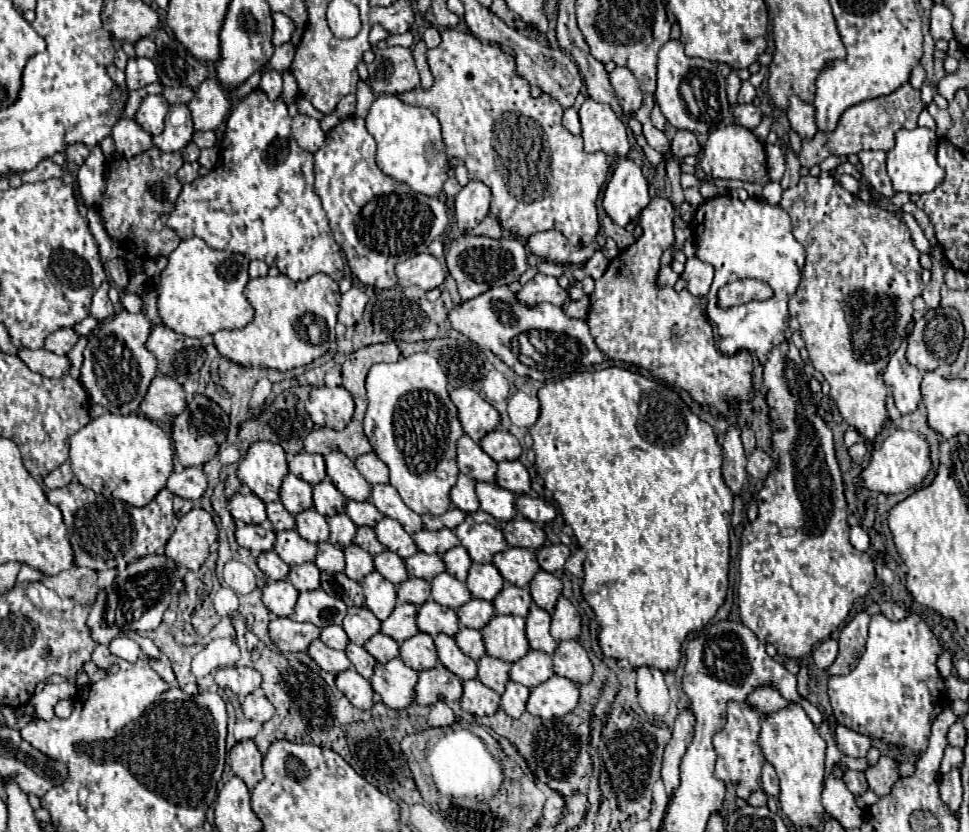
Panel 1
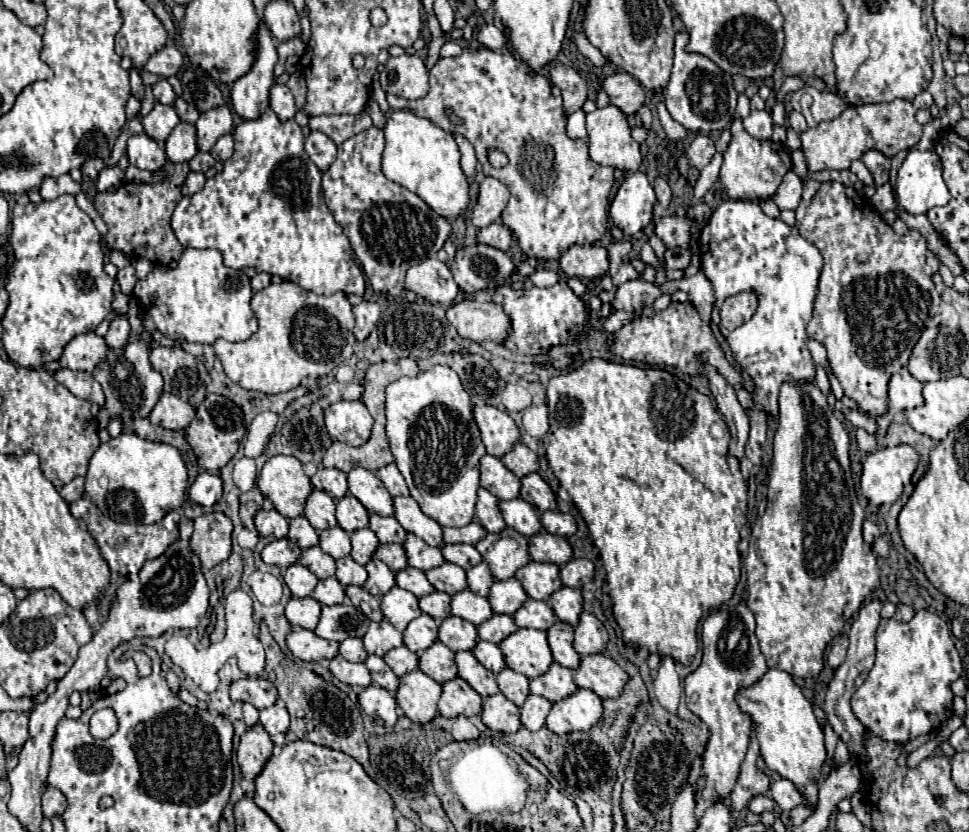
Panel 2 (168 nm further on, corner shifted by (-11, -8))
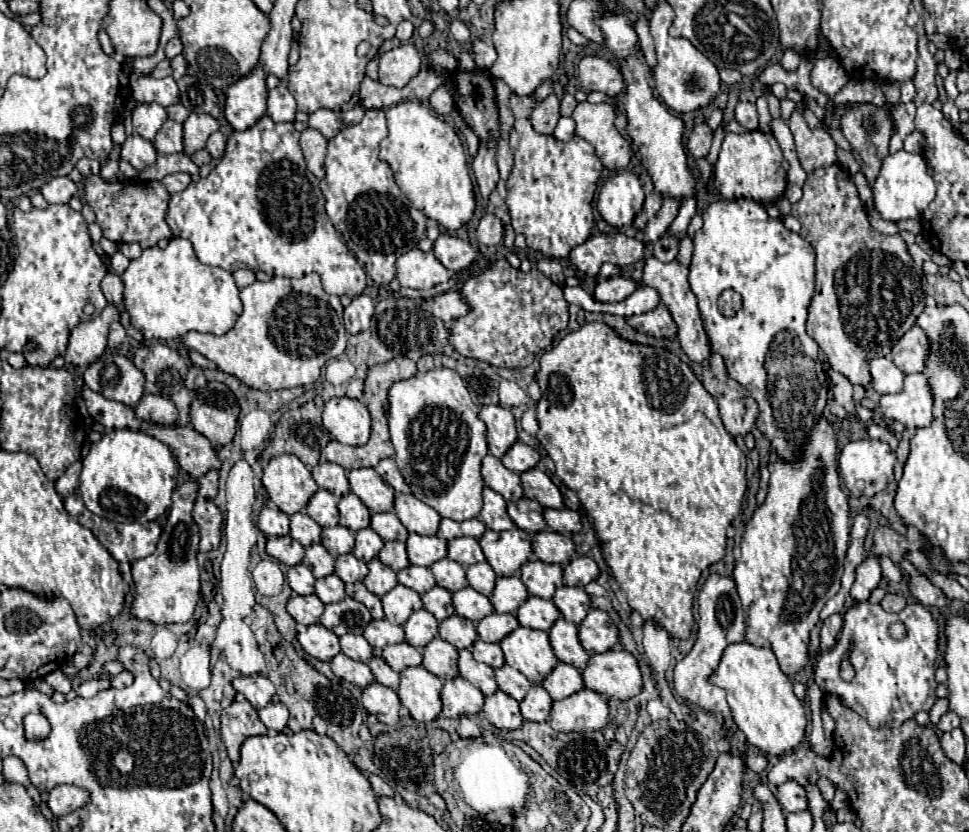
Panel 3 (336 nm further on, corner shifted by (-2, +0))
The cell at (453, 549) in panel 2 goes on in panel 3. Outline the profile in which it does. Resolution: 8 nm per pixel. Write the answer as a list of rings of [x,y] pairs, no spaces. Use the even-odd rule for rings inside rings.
[[[465,536],[449,540],[449,558],[463,566],[473,566],[485,560],[479,542],[475,538],[465,538]]]

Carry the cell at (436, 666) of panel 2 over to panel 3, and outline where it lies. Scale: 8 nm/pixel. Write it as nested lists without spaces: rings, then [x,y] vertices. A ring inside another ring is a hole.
[[[441,638],[431,640],[423,648],[423,668],[427,668],[431,674],[435,674],[443,680],[455,678],[459,674],[457,658],[459,658],[457,648]]]

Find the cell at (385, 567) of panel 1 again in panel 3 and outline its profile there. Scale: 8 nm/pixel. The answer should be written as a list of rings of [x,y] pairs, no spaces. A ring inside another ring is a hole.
[[[421,566],[405,568],[405,570],[401,570],[397,574],[397,578],[399,578],[399,584],[403,584],[407,588],[413,588],[419,594],[425,594],[427,590],[431,590],[437,584],[433,574],[431,574],[431,570],[429,568],[421,568]]]

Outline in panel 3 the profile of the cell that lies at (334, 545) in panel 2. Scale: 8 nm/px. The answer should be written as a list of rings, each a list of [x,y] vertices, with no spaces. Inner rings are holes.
[[[333,526],[333,528],[323,528],[321,534],[321,544],[333,554],[333,556],[341,556],[341,554],[349,554],[355,548],[355,536],[351,530],[347,530],[345,526]]]

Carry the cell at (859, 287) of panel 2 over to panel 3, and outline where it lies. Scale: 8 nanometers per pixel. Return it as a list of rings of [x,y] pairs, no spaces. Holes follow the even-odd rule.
[[[833,164],[829,168],[817,168],[813,174],[807,176],[807,182],[803,186],[803,198],[793,204],[791,214],[801,222],[801,238],[807,240],[817,254],[817,288],[809,306],[807,334],[825,352],[833,370],[845,374],[853,384],[869,386],[871,374],[867,368],[867,360],[887,356],[895,342],[915,324],[919,314],[919,306],[913,302],[913,258],[907,252],[907,244],[899,234],[885,236],[885,240],[877,238],[877,232],[873,232],[865,216],[851,176],[839,164]],[[847,264],[849,272],[841,272]]]

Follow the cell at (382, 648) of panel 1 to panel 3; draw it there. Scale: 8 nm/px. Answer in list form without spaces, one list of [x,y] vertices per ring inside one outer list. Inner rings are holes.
[[[407,642],[401,644],[393,644],[393,646],[385,646],[381,652],[383,660],[395,670],[395,672],[403,672],[409,666],[421,666],[423,662],[423,654],[419,648],[413,648]]]

